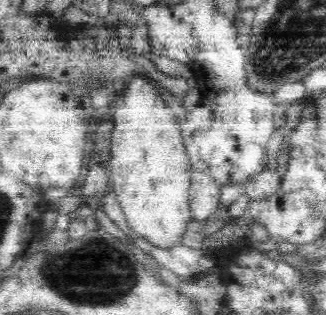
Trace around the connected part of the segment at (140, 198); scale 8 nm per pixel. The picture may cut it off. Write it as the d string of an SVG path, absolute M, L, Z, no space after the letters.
M144 77L130 80L119 103L115 103L115 108L112 108L115 130L112 132L109 148L113 156L110 161L110 184L129 227L156 249L173 250L177 246L183 246L188 226L194 220L190 196L193 168L181 141L178 115L171 110L171 106L167 108L163 104L160 89Z

